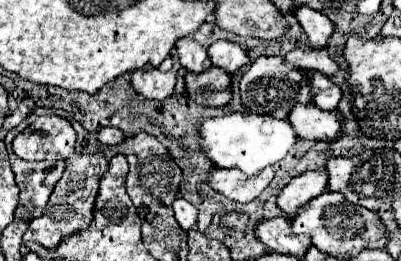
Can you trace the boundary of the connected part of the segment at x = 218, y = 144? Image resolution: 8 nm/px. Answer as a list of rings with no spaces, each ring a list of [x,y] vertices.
[[[251,111],[229,113],[223,117],[211,117],[201,123],[201,137],[207,157],[215,167],[237,167],[247,175],[255,175],[261,169],[275,165],[295,145],[297,133],[289,121],[279,121],[269,115],[257,115]]]

